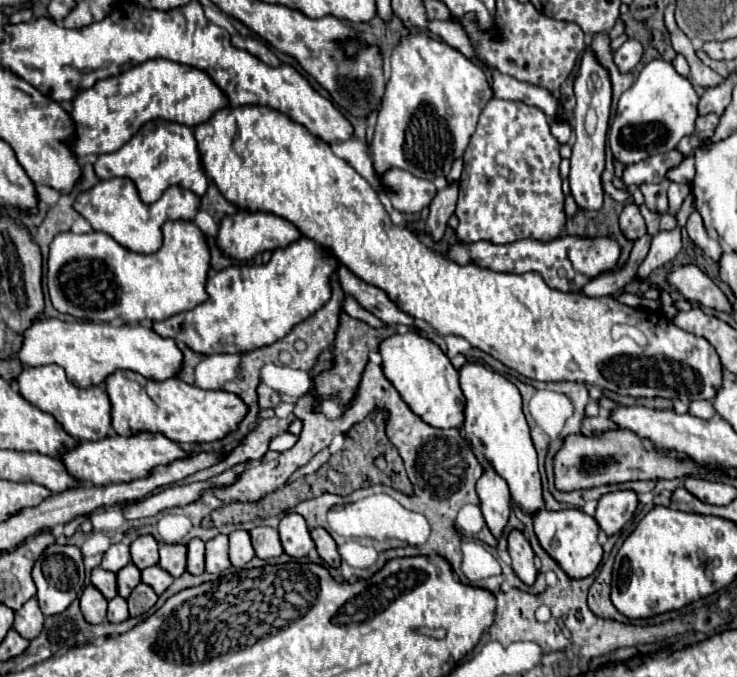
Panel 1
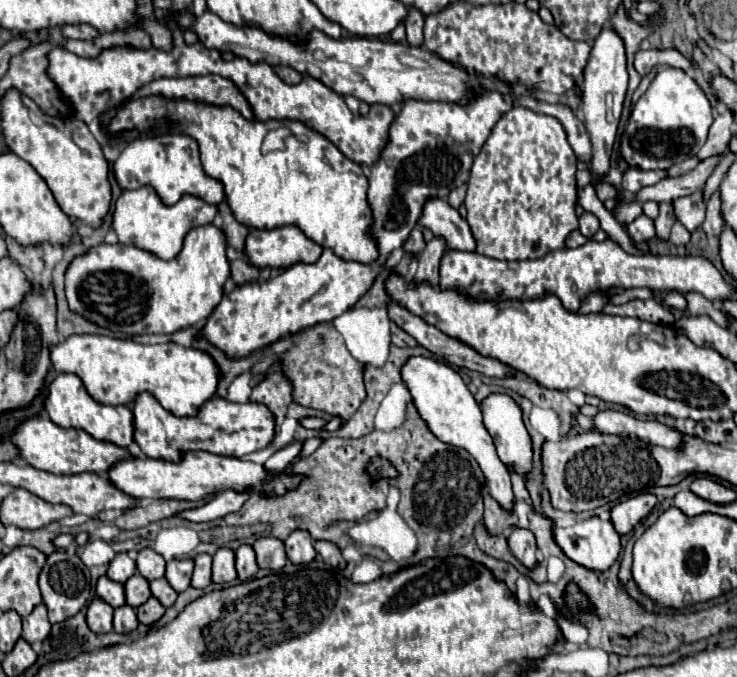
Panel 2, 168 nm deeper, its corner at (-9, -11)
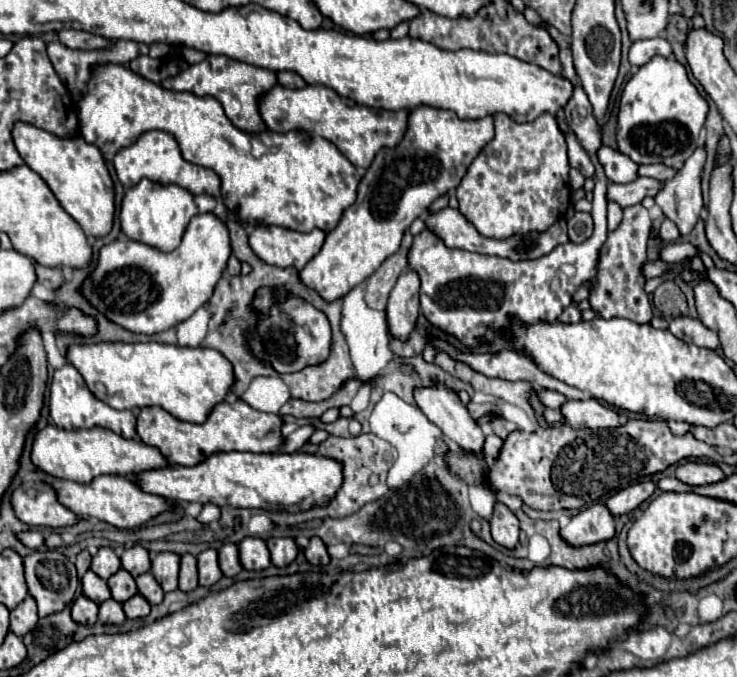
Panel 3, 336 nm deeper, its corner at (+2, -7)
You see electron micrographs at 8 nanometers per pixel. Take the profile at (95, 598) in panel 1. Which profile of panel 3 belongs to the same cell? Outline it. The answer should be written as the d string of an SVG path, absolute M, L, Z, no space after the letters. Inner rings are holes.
M81 595L79 599L75 599L73 607L73 619L81 625L95 625L97 623L97 615L99 615L99 607L97 603L93 603L89 597Z

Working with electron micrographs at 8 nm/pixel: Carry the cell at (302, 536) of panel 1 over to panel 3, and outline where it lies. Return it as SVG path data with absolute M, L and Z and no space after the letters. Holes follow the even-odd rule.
M271 537L271 539L267 539L267 545L271 551L271 561L277 567L285 567L285 565L293 563L297 557L297 551L299 551L291 537Z

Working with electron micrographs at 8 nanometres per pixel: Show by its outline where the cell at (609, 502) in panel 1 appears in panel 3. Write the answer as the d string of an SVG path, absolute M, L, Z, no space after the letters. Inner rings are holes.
M653 481L637 483L637 485L631 485L631 487L615 493L613 497L609 497L605 501L605 505L607 505L607 509L611 511L613 517L619 517L619 515L625 515L625 513L637 509L643 501L647 501L651 497L653 491L655 491L655 483Z

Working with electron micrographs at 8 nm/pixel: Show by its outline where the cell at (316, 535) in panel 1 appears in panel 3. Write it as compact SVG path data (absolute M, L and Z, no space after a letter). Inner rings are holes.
M311 537L311 545L305 549L305 557L311 565L329 565L329 553L319 537Z

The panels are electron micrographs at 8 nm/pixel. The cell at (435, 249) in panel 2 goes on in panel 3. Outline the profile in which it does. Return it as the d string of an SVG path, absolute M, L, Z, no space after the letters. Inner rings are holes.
M407 269L399 275L389 303L387 303L387 323L389 333L397 339L407 339L415 329L417 311L419 311L419 275L413 269Z

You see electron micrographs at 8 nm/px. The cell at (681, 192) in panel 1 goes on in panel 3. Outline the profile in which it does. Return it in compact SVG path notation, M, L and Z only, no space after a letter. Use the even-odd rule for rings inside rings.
M699 145L685 161L683 169L679 169L671 181L665 181L663 189L655 195L655 203L663 209L665 217L679 227L681 235L687 235L695 227L703 209L701 175L705 159L705 145Z

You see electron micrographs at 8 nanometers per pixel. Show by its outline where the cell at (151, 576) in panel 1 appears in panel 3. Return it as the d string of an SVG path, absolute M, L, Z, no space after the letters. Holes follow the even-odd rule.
M145 573L145 575L139 575L137 579L137 587L139 587L139 593L151 603L151 605L157 605L163 601L163 589L161 585L155 581L155 577L151 573Z

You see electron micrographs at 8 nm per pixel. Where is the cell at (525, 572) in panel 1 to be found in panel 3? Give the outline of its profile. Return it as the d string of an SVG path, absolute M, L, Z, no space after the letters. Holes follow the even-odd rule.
M495 503L491 519L491 535L495 543L503 545L509 551L515 549L519 543L519 521L503 503Z

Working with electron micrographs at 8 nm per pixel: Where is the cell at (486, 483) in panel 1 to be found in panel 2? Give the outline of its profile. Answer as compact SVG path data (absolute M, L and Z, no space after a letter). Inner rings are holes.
M412 357L402 367L402 379L414 397L414 405L416 405L420 417L428 423L430 431L440 441L454 445L454 447L460 447L460 449L466 449L478 461L478 465L480 465L480 469L488 481L490 495L504 509L510 509L514 495L512 495L508 469L500 461L500 457L496 455L496 445L492 443L492 437L488 435L488 431L482 423L480 405L476 403L476 399L468 391L462 377L448 363L438 363L434 359L426 359L426 357Z

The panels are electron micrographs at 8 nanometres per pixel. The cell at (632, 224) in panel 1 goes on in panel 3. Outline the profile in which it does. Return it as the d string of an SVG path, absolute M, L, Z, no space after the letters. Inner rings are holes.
M631 205L623 209L623 221L615 231L609 233L599 261L599 273L593 279L593 287L589 293L589 303L597 311L599 317L625 317L637 323L649 323L653 313L649 305L649 297L643 291L645 279L641 275L641 265L647 261L647 241L649 241L651 219L647 209L639 205Z

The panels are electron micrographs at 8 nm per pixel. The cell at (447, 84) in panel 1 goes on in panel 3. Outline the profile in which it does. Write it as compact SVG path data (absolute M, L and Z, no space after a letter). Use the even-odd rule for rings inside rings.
M425 105L411 109L407 119L407 131L401 143L393 147L393 155L375 155L371 167L367 169L367 173L359 183L357 201L343 213L339 225L327 233L321 251L299 271L299 279L303 281L303 285L317 291L327 303L331 303L347 295L355 285L363 283L389 255L393 255L399 249L403 233L411 225L411 221L421 217L439 195L455 189L461 183L469 163L479 155L481 147L487 145L491 139L493 139L491 115L481 119L459 119L453 111L447 109L435 109Z

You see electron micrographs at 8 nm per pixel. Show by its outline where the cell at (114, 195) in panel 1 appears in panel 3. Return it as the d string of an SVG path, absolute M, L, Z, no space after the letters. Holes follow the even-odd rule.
M141 179L137 185L125 191L121 201L121 211L119 211L119 223L121 223L121 231L129 239L151 245L167 253L179 247L183 231L193 215L197 215L197 205L187 189L179 185L163 187L149 179Z

